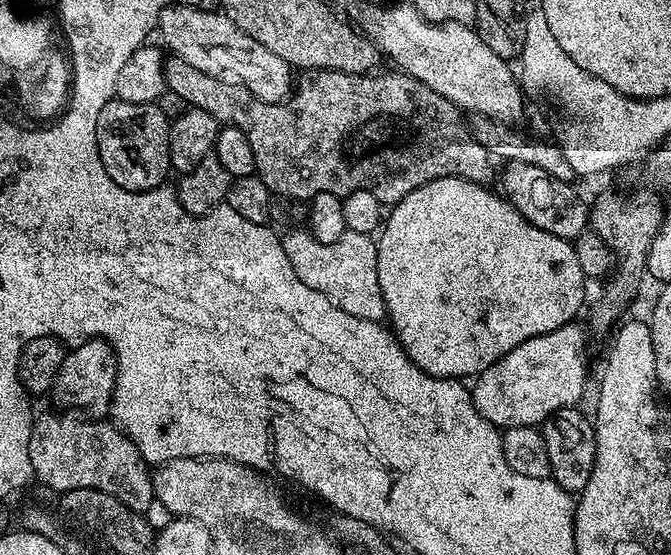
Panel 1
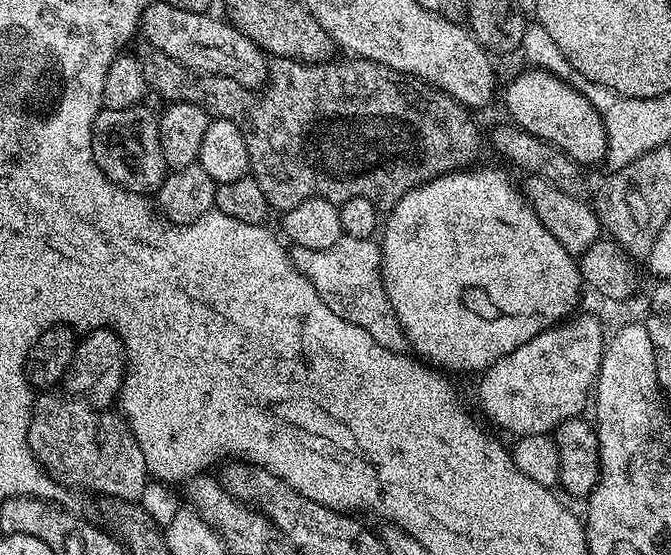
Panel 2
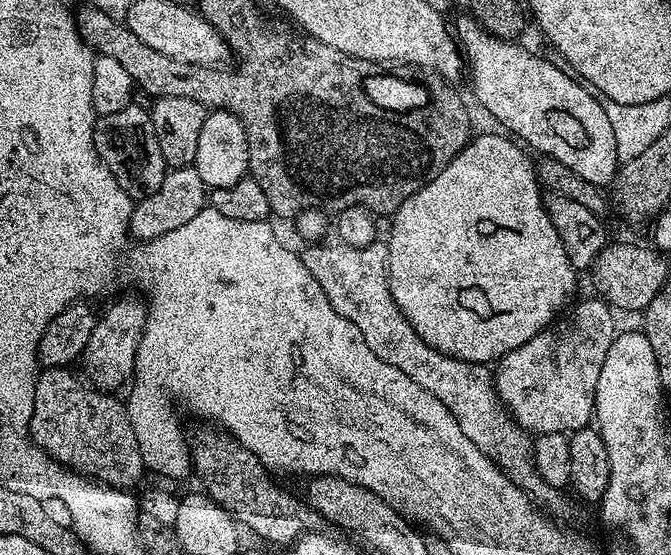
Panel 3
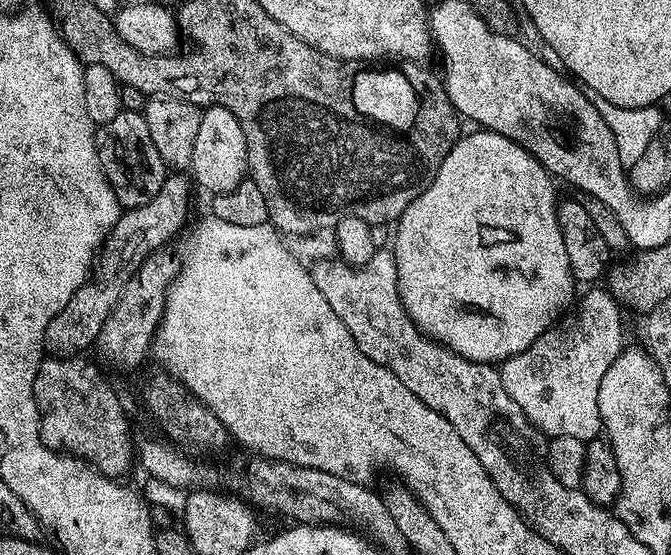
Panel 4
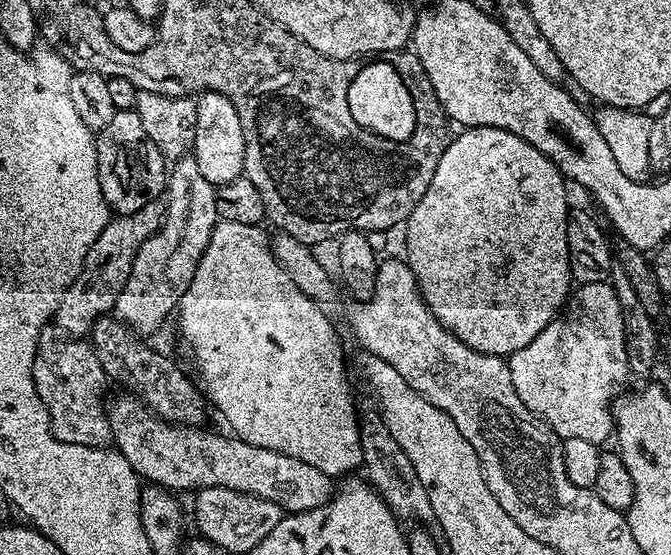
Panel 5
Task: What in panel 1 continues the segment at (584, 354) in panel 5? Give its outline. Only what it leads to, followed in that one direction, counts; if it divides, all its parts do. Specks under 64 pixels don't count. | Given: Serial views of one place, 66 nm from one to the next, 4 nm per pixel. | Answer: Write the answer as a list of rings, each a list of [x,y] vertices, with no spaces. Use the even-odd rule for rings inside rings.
[[[573,322],[571,324],[563,324],[558,330],[550,330],[550,334],[542,334],[530,338],[526,342],[522,342],[522,346],[514,346],[514,350],[510,350],[502,358],[498,358],[498,362],[494,362],[486,370],[482,370],[480,375],[475,377],[474,383],[471,385],[470,391],[472,393],[472,404],[478,410],[478,414],[482,418],[486,418],[486,422],[490,422],[498,429],[517,428],[518,426],[526,426],[527,428],[534,428],[543,425],[546,418],[550,418],[558,410],[563,408],[571,408],[579,405],[581,402],[580,395],[584,392],[584,383],[588,380],[588,368],[584,365],[584,332],[579,328],[579,323]]]

